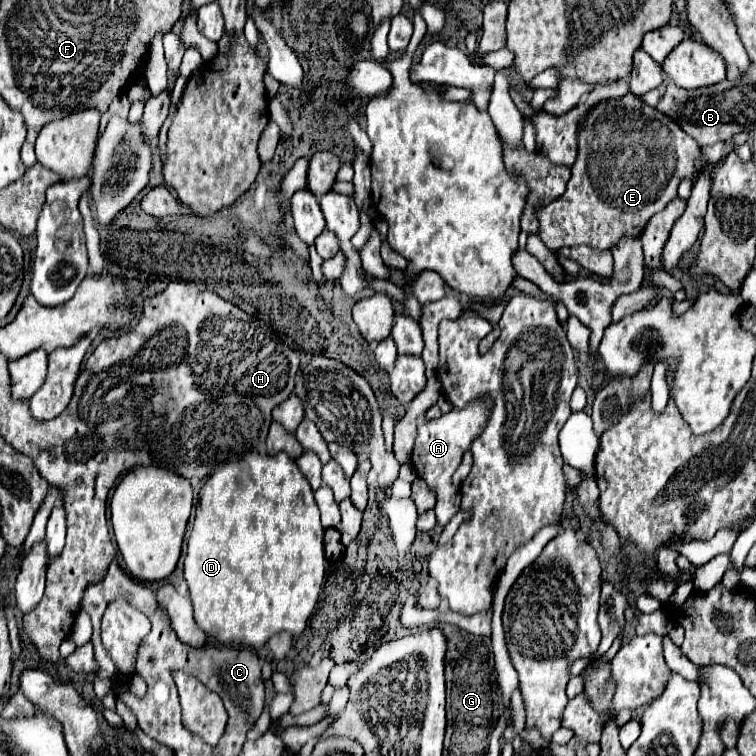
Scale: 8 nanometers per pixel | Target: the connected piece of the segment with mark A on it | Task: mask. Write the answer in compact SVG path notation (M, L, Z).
M479 399L471 403L469 407L457 411L451 409L449 413L437 417L437 419L427 419L425 423L417 425L417 439L413 445L413 455L411 455L411 465L417 471L421 479L427 481L429 489L435 493L437 503L435 503L435 513L437 513L437 523L443 527L449 523L449 519L459 511L461 503L461 493L453 487L451 475L455 473L457 465L461 463L461 455L469 449L471 441L481 433L481 427L487 421L487 413L491 409L489 399Z

